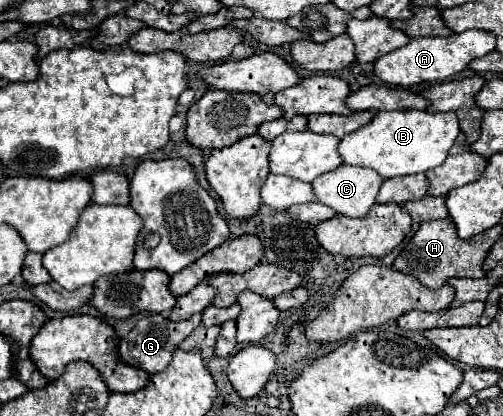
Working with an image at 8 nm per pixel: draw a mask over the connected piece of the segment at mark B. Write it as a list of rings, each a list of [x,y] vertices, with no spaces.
[[[424,110],[378,112],[362,130],[346,134],[338,144],[338,154],[344,164],[376,170],[382,178],[396,178],[426,172],[446,160],[456,136],[460,134],[458,118],[452,112],[428,114]]]

